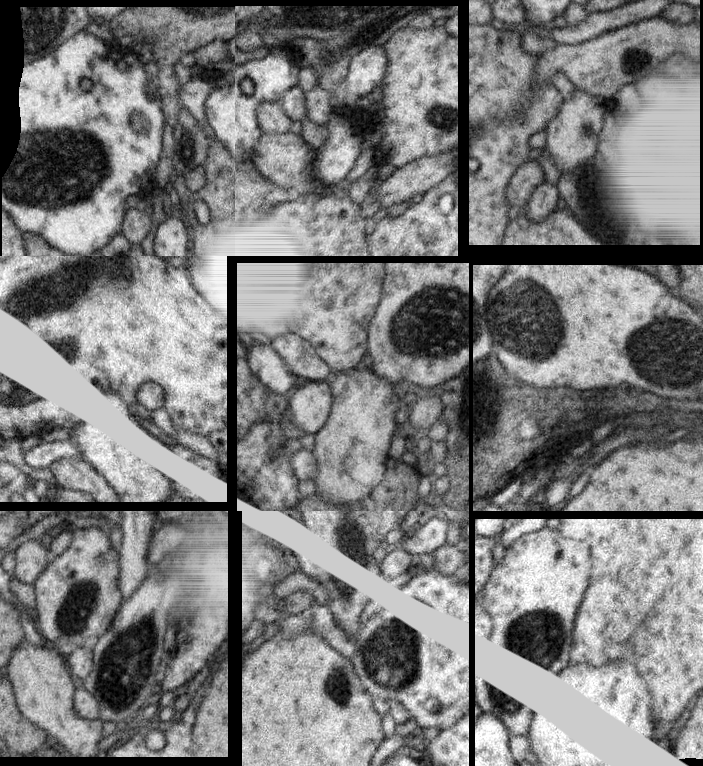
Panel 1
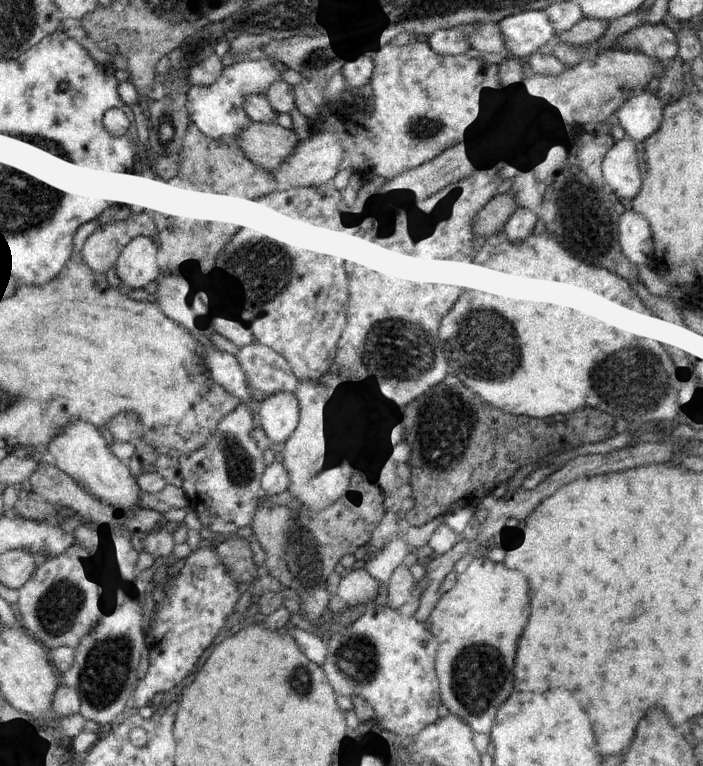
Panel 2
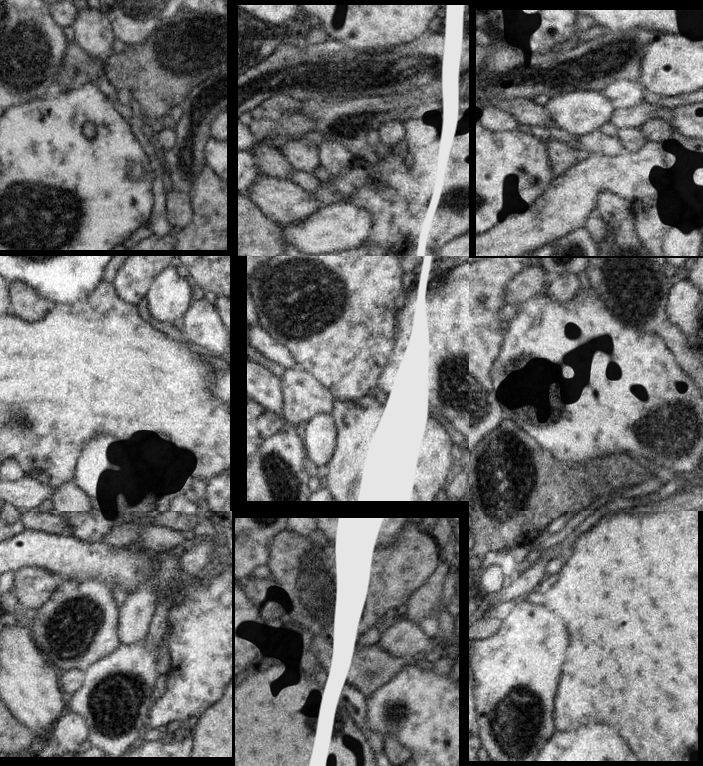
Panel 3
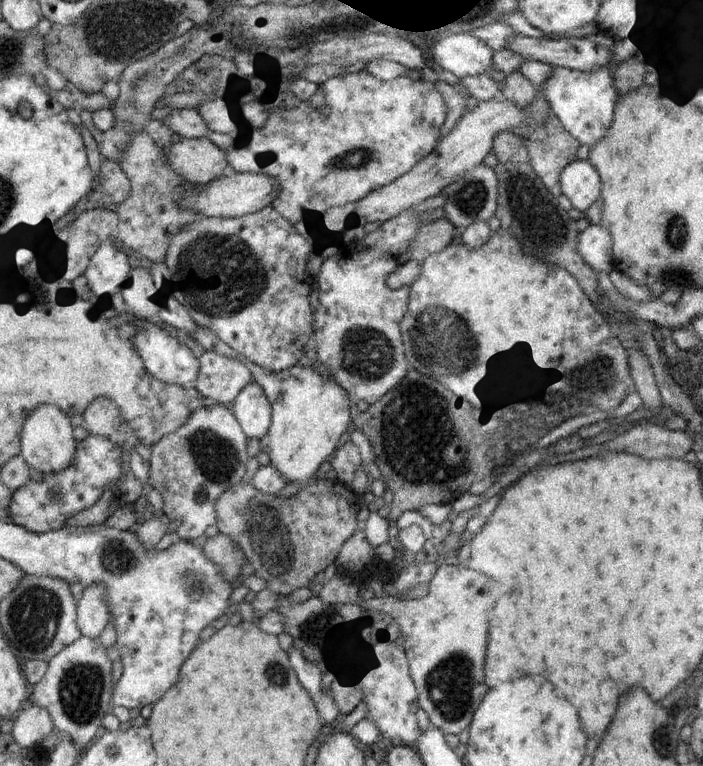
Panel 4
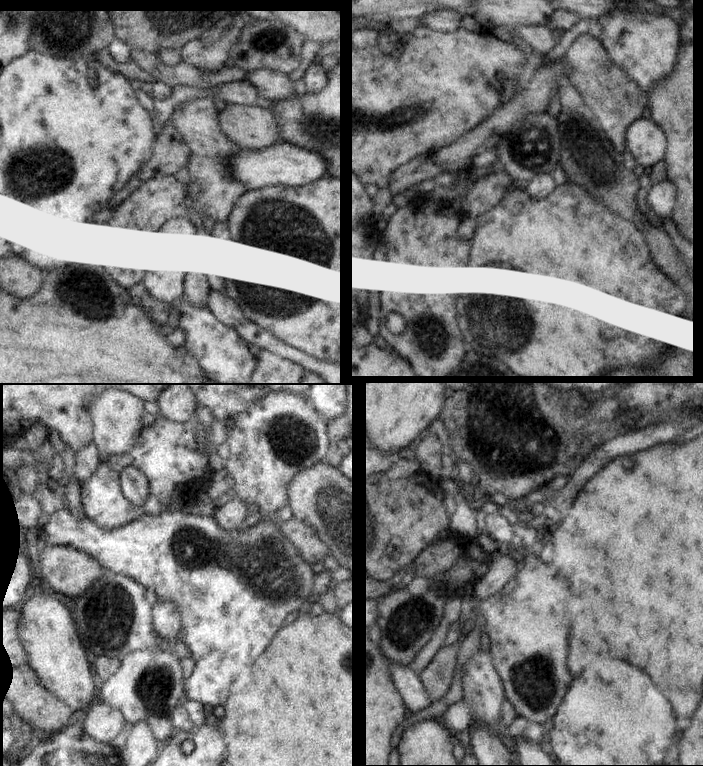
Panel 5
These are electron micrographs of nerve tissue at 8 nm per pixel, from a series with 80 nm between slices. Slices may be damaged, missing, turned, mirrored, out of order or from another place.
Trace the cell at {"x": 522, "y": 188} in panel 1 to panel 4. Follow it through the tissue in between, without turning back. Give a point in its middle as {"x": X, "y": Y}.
{"x": 437, "y": 235}

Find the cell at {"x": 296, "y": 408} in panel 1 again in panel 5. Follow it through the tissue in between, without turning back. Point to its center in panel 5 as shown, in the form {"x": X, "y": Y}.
{"x": 327, "y": 393}

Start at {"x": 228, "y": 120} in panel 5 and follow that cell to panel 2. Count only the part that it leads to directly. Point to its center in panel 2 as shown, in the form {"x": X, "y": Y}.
{"x": 268, "y": 145}

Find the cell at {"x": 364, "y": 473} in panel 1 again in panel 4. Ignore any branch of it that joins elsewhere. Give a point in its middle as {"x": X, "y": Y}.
{"x": 309, "y": 413}

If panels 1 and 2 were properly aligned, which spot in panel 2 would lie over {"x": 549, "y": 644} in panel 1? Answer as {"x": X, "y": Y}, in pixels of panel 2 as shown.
{"x": 494, "y": 674}

